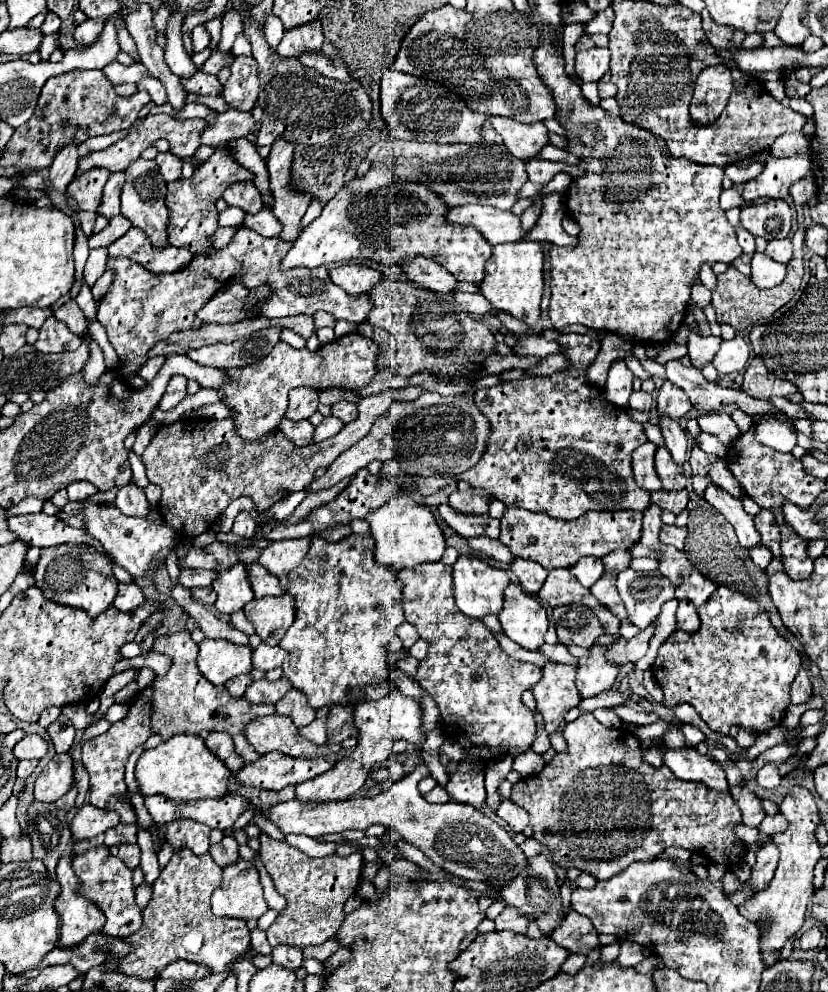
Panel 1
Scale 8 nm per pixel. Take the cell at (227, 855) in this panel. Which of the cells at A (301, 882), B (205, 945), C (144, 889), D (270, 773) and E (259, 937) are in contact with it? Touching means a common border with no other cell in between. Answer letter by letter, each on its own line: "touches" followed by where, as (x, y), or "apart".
A: apart
B: touches (214, 860)
C: apart
D: apart
E: apart

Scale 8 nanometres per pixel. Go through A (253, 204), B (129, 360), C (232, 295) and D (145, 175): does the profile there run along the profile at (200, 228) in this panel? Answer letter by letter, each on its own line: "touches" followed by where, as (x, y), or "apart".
A: touches (234, 183)
B: touches (204, 251)
C: apart
D: touches (168, 214)

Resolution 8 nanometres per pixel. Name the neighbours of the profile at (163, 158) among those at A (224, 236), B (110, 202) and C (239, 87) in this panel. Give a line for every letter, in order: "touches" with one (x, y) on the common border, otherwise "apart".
A: apart
B: apart
C: apart

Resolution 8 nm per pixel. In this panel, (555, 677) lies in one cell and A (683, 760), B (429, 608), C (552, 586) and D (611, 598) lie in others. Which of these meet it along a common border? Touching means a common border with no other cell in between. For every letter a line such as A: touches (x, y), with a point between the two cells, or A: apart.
A: apart
B: touches (539, 680)
C: apart
D: apart

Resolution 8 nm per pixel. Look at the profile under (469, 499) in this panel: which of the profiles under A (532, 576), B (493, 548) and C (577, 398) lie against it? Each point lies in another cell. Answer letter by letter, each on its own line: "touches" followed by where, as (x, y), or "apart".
A: apart
B: apart
C: touches (485, 491)

